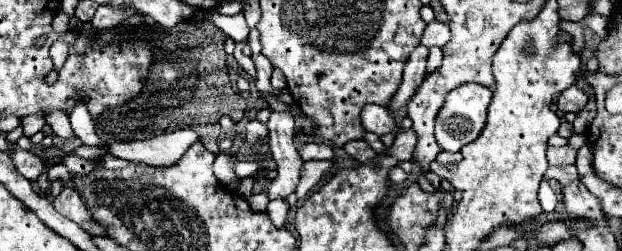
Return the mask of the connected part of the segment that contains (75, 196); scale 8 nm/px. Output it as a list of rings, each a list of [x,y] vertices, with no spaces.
[[[63,187],[61,195],[55,197],[55,209],[57,209],[63,217],[75,221],[75,223],[77,223],[81,229],[85,229],[89,235],[105,235],[105,233],[103,233],[103,227],[101,227],[101,225],[95,225],[95,221],[91,221],[91,215],[87,213],[87,207],[83,205],[83,201],[81,201],[79,193],[75,193],[75,189]]]

